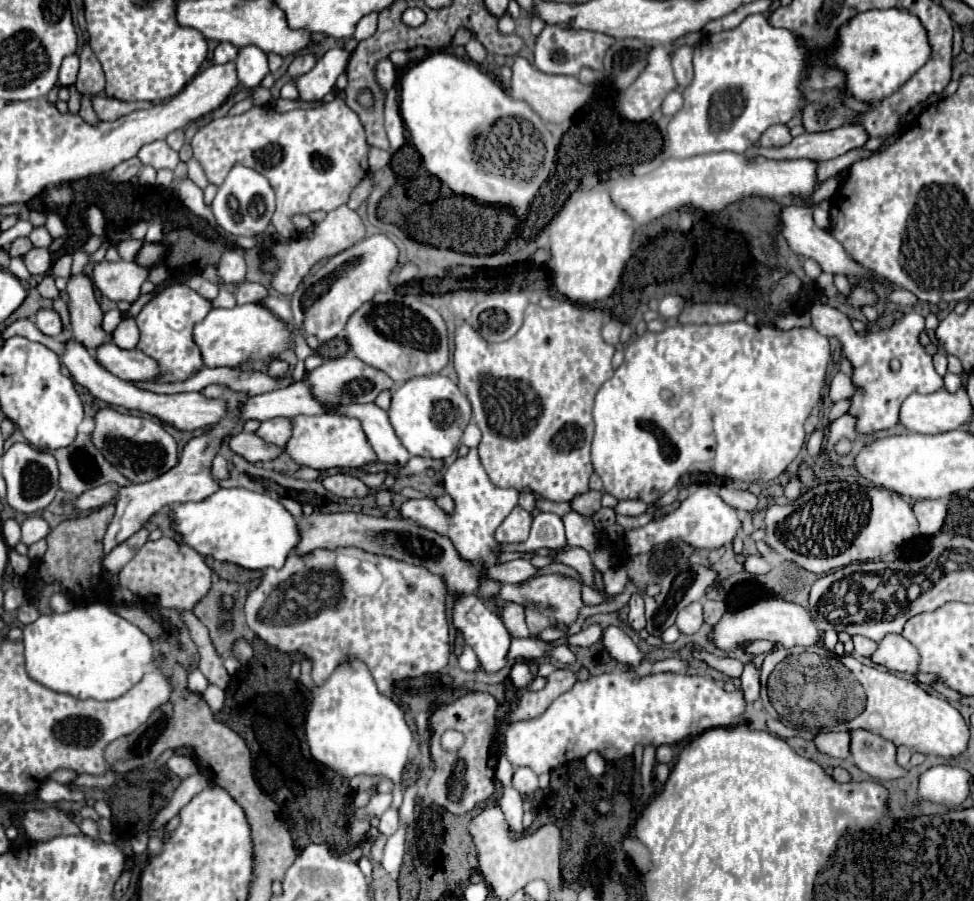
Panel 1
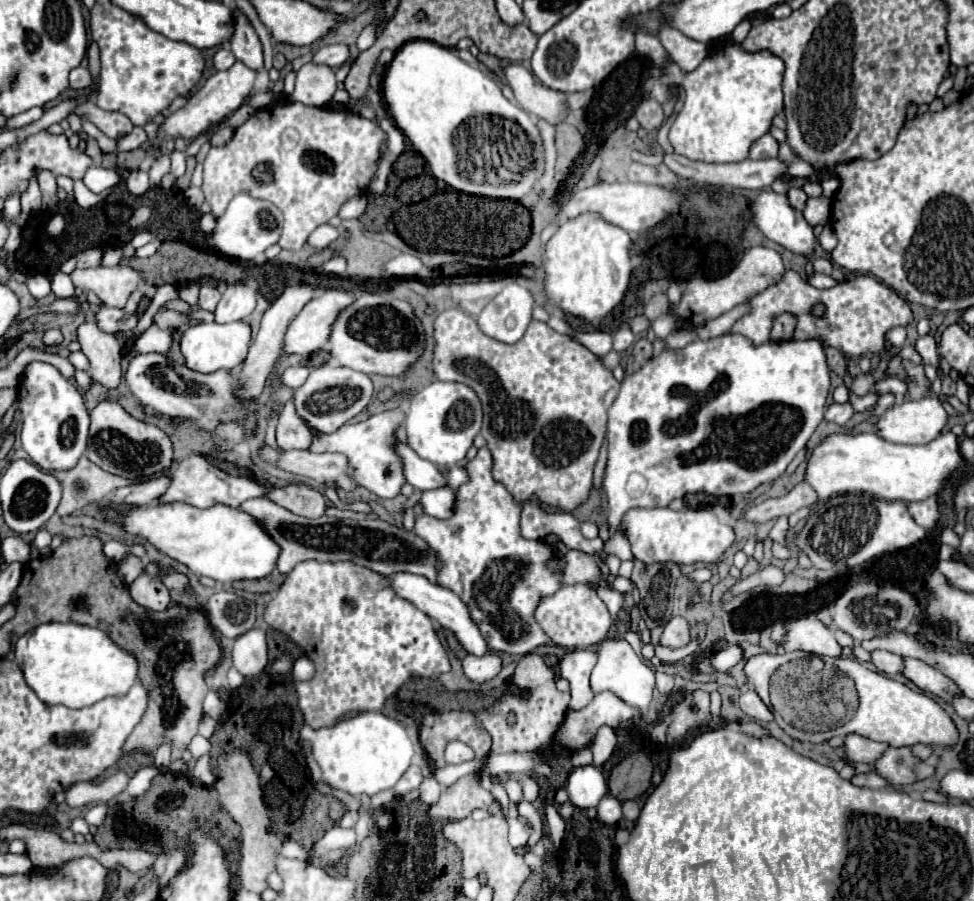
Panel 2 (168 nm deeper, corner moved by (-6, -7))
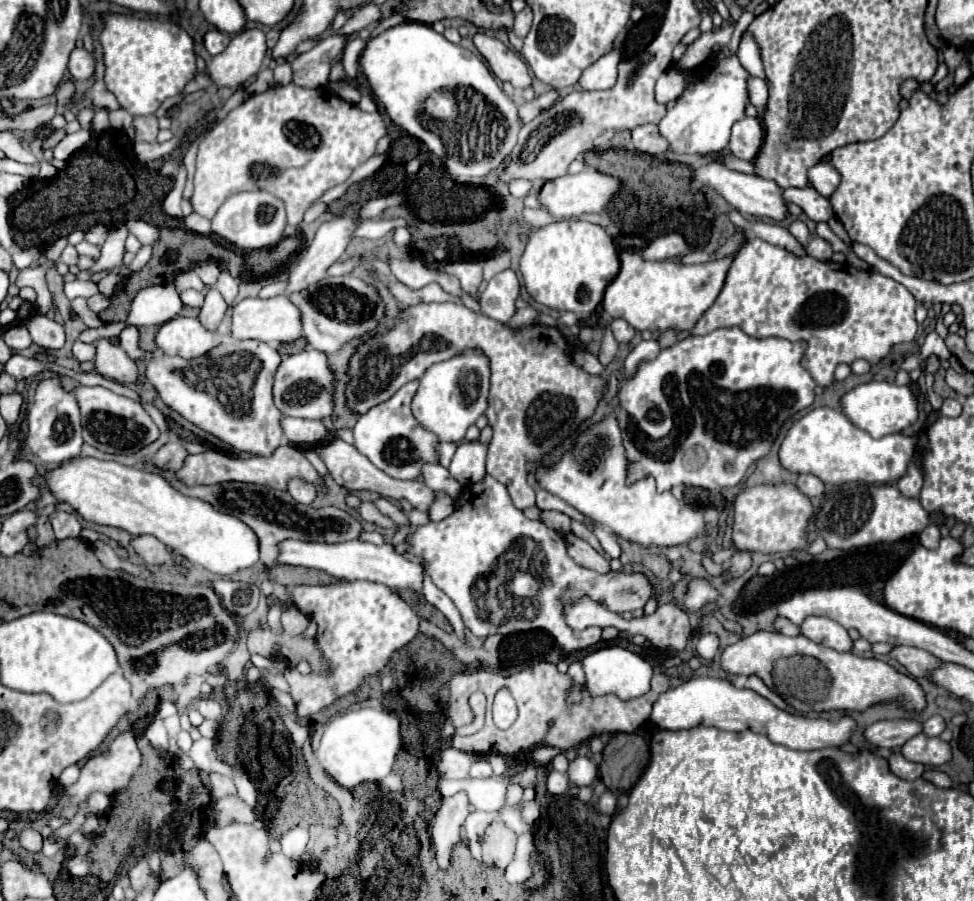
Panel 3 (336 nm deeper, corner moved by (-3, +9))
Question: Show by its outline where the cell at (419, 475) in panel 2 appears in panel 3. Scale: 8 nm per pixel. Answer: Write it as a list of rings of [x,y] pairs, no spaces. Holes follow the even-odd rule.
[[[424,464],[422,466],[422,478],[424,478],[424,484],[434,490],[434,492],[446,492],[448,496],[452,496],[454,500],[458,498],[462,486],[450,478],[450,472],[440,466],[440,464]]]

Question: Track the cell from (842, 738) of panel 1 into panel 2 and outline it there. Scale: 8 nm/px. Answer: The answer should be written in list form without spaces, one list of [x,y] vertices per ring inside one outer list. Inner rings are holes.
[[[849,734],[845,738],[843,750],[845,750],[847,758],[853,762],[875,762],[889,750],[889,744],[869,740],[859,734]]]

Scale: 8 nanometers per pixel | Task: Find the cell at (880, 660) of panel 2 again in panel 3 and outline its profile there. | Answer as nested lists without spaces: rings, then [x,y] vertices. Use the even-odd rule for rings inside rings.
[[[896,646],[890,650],[888,654],[890,658],[898,660],[910,676],[914,678],[920,678],[920,676],[926,676],[934,666],[938,666],[938,658],[928,654],[926,650],[920,650],[920,648],[912,648],[912,646]]]

